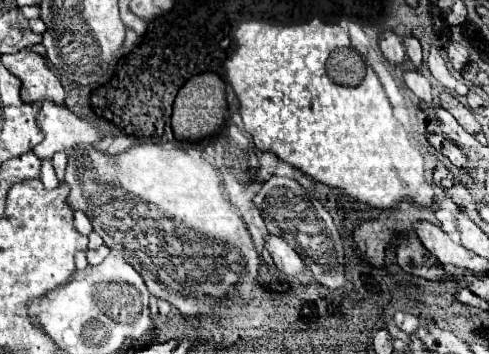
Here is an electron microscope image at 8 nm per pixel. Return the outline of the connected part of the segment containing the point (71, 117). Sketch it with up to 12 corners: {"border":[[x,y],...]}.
{"border":[[42,103],[38,125],[40,159],[94,145],[100,131],[66,105]]}

